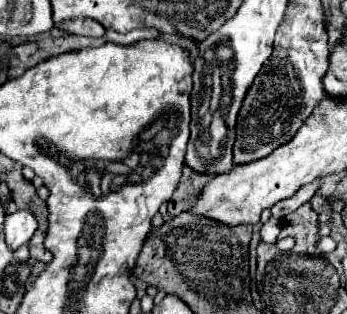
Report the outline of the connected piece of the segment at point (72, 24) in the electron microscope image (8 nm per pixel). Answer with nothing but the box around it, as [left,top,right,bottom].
[60,18,104,36]

